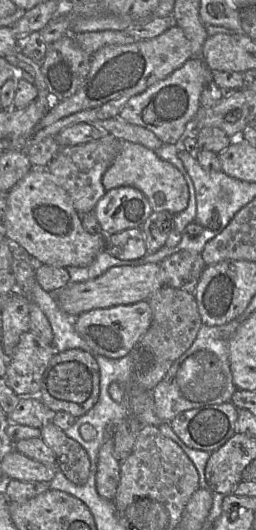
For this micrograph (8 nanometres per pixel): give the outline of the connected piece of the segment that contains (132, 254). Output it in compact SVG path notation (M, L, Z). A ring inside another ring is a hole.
M142 228L107 236L106 251L121 260L142 259L147 254Z

